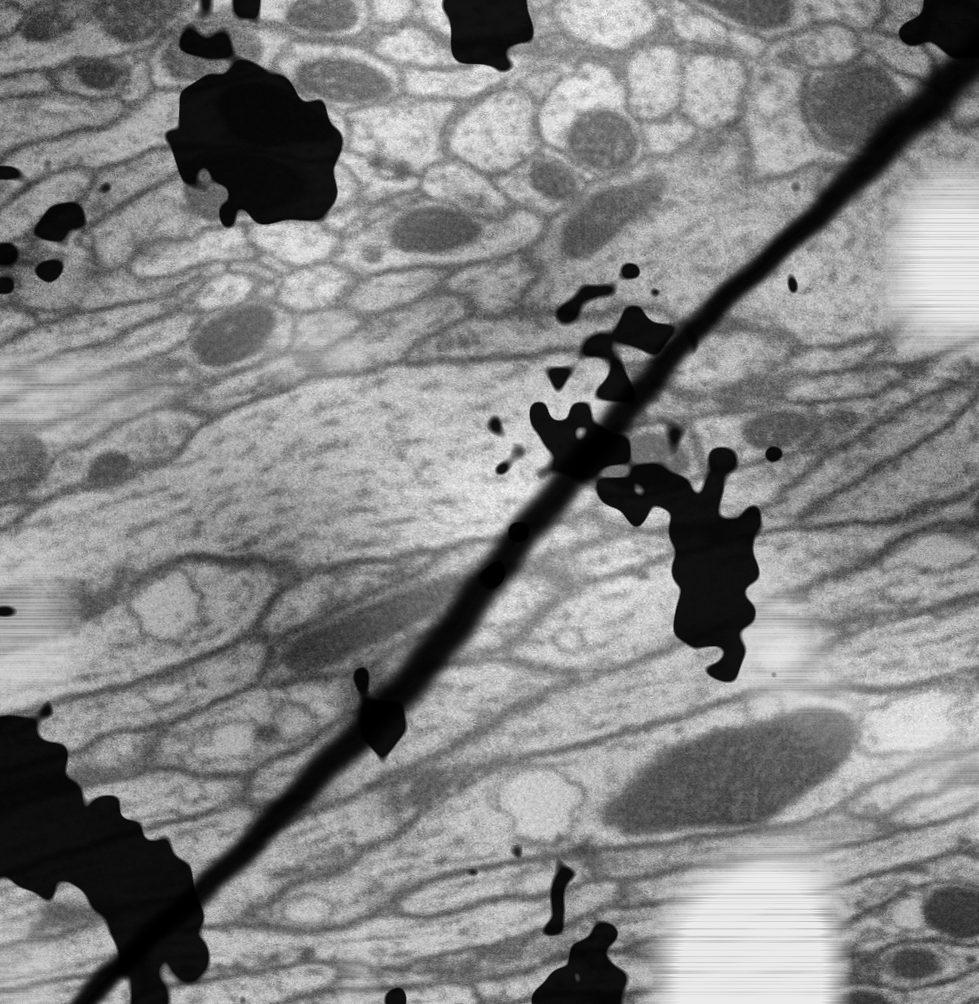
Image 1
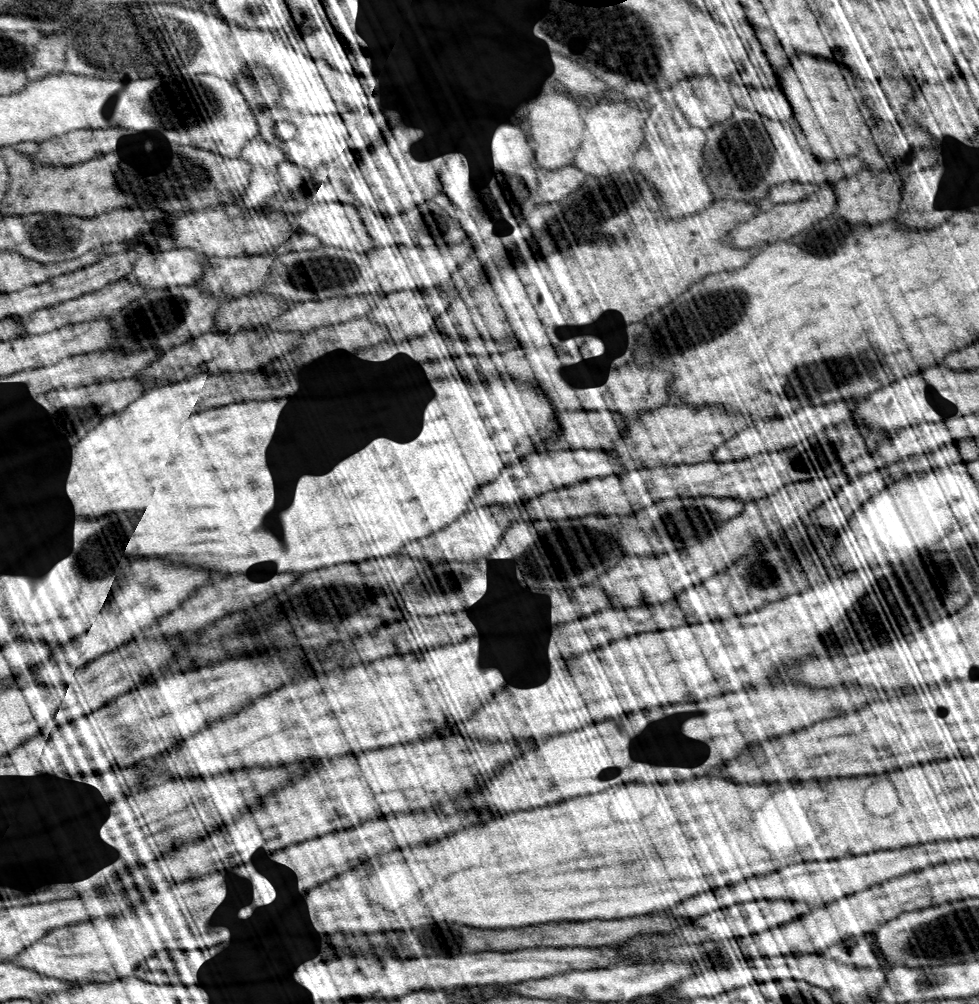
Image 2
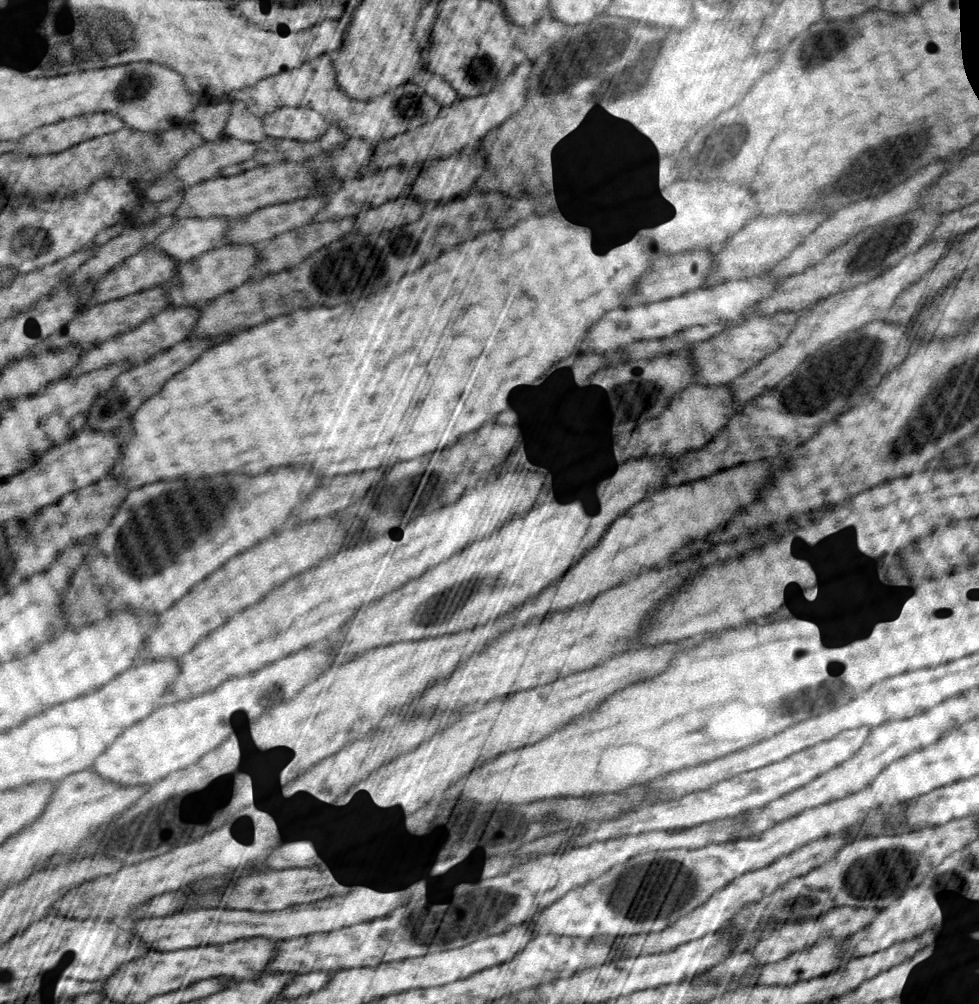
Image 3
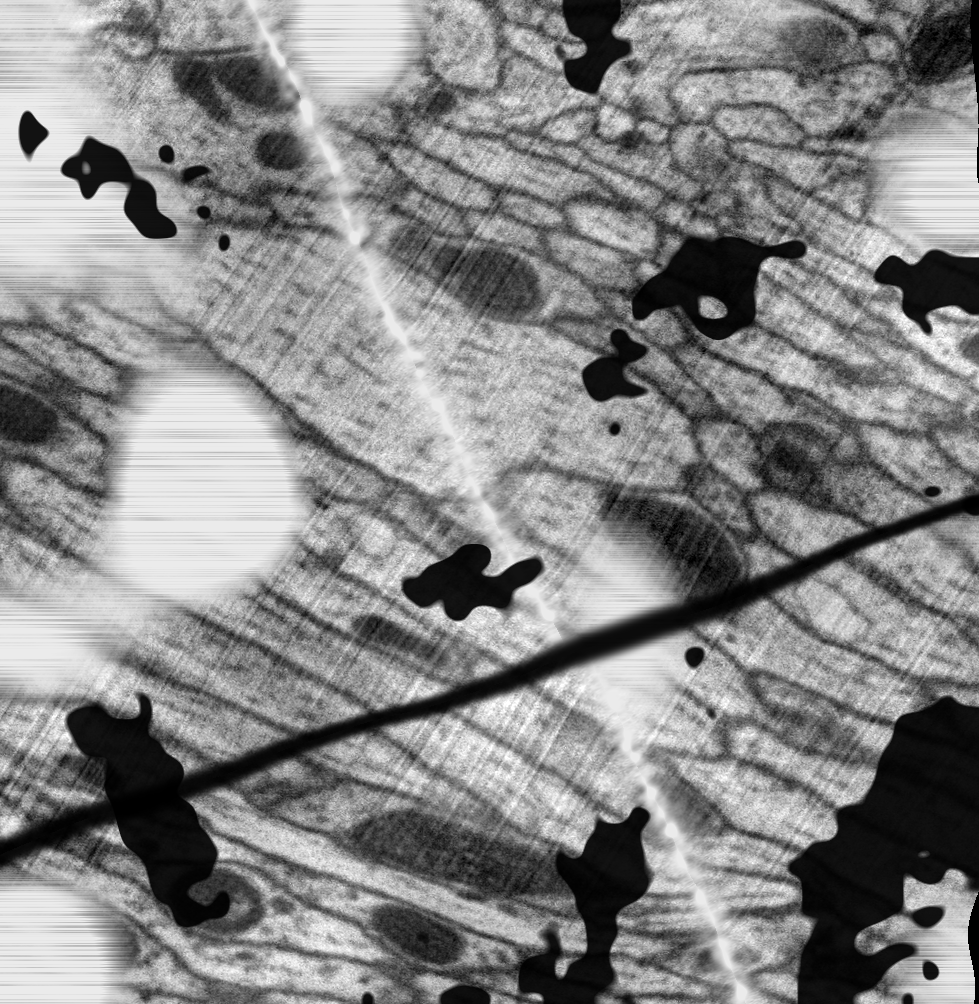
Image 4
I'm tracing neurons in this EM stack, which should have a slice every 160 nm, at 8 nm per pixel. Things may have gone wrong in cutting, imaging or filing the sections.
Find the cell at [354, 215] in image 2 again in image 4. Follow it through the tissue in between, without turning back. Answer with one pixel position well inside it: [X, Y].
[569, 129]

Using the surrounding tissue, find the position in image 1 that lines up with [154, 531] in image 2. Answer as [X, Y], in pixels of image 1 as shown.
[295, 502]

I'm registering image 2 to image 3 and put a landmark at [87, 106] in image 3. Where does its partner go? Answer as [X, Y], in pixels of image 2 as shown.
[129, 113]

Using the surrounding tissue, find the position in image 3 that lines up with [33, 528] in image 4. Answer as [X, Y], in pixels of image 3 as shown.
[836, 477]

